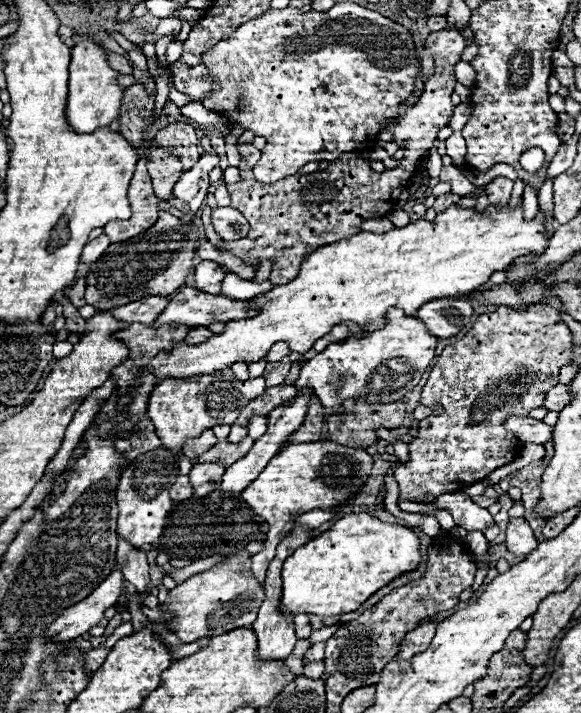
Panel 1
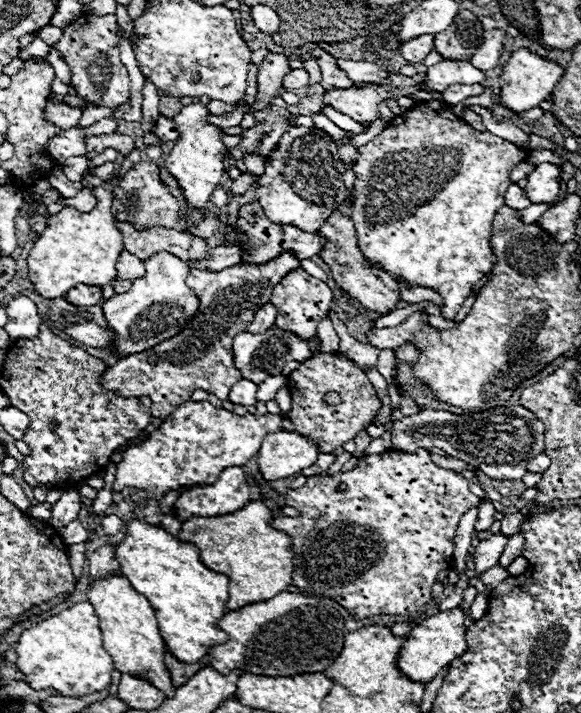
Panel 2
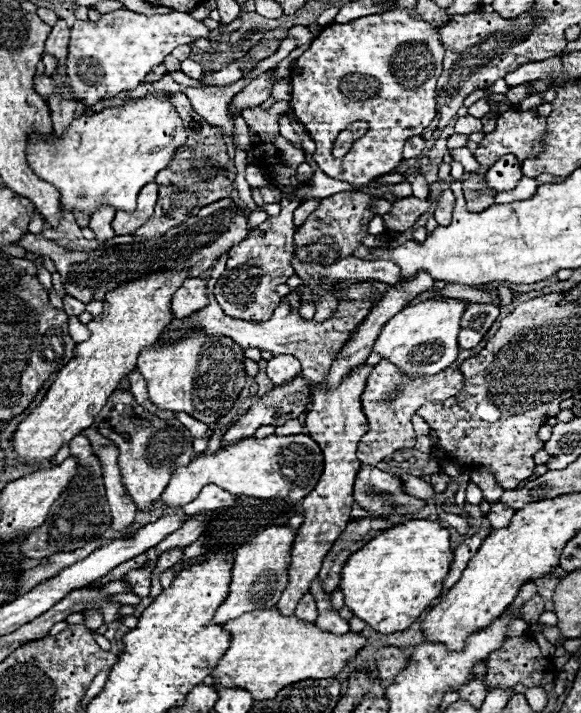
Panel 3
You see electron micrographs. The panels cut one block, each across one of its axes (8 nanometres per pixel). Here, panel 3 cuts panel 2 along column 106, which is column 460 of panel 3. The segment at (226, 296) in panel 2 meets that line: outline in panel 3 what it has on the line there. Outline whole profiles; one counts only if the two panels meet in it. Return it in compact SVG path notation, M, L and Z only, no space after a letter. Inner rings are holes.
M380 360L372 374L368 376L366 390L362 394L362 408L368 418L370 430L362 436L358 444L358 460L362 464L378 464L390 454L404 450L404 448L414 448L416 444L416 434L412 430L410 418L416 414L416 410L424 402L432 400L448 400L456 396L462 390L464 376L458 368L446 368L434 376L406 376L396 364L390 360Z

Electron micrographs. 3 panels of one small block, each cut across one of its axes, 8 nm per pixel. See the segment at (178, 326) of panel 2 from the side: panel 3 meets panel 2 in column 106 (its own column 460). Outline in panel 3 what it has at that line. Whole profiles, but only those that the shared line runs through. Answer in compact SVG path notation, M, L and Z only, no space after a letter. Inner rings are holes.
M440 298L406 306L382 328L374 352L394 362L408 376L434 376L442 372L458 358L458 328L466 304L458 298Z

